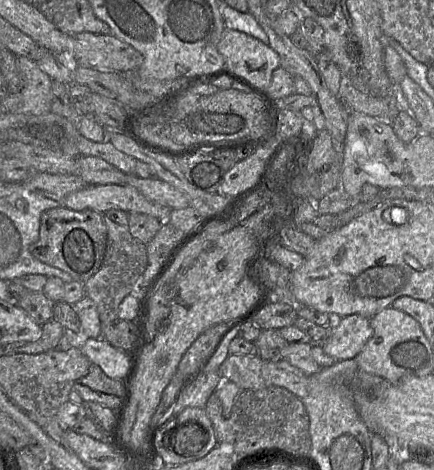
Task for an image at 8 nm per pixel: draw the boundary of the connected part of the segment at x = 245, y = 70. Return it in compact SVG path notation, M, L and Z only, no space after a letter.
M226 28L217 49L225 60L225 67L222 68L260 90L267 89L270 86L272 74L280 66L279 55L269 45L237 30Z

